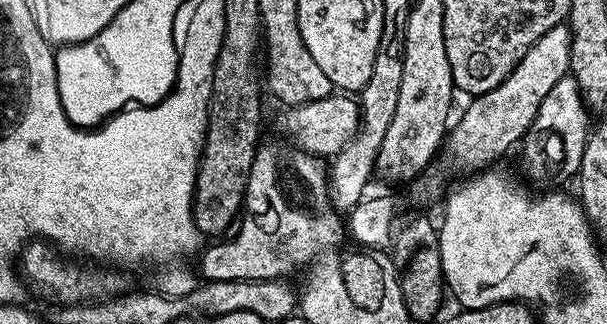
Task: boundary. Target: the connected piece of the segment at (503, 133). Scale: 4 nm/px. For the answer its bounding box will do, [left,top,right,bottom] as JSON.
[443,23,573,174]

